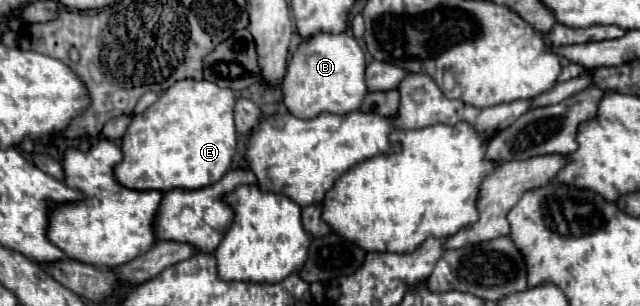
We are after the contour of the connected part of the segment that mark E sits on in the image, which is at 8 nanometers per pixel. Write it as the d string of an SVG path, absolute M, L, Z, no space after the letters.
M191 78L175 82L175 86L163 92L153 106L149 106L143 114L137 114L133 118L121 144L125 158L121 164L115 166L117 180L133 190L161 190L161 192L173 188L197 190L215 184L229 170L237 148L237 132L233 122L235 102L237 102L235 92L215 86L215 82L191 80Z

